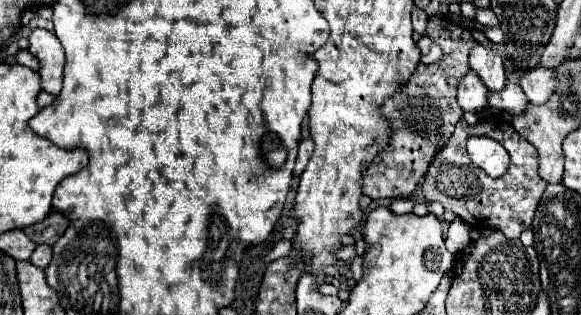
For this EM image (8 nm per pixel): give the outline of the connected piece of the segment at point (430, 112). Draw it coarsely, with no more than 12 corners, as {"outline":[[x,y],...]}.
{"outline":[[429,17],[441,59],[419,65],[381,105],[387,147],[363,195],[409,197],[463,111],[457,83],[477,45]]}

